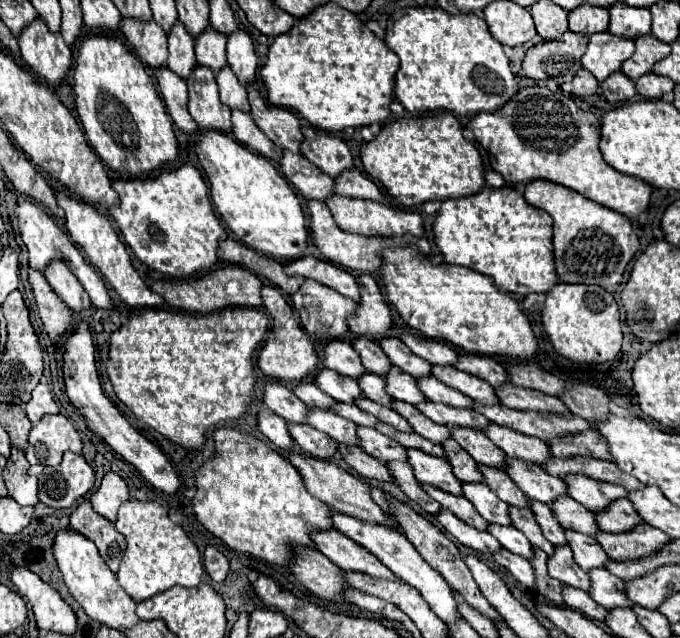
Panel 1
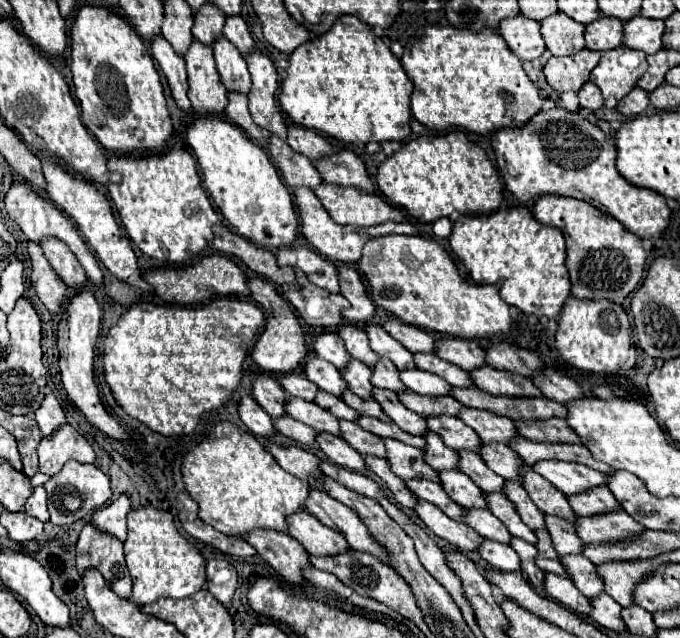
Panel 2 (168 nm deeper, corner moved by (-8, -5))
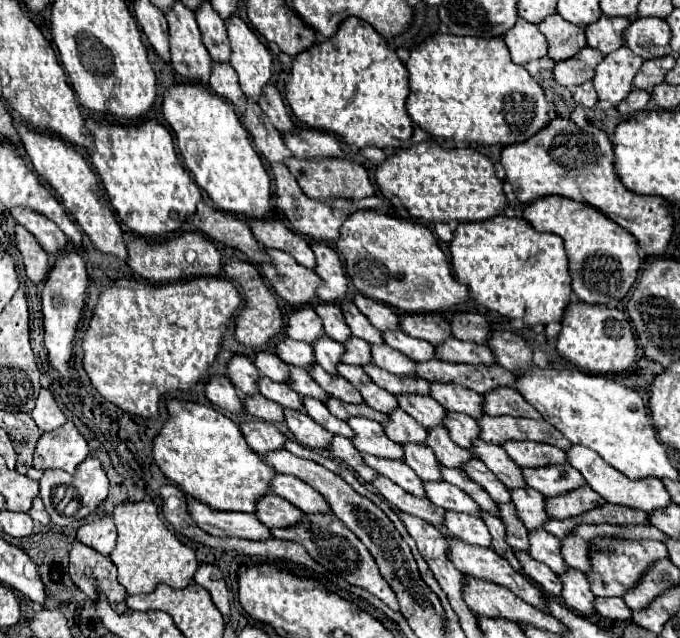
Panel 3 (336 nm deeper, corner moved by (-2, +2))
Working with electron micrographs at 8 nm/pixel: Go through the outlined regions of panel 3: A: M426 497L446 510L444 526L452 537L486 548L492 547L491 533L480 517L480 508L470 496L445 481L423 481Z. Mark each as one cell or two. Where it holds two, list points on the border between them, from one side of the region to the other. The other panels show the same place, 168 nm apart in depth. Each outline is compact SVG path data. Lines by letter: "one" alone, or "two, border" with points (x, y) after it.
A: two, border (446, 511), (458, 511), (479, 516)

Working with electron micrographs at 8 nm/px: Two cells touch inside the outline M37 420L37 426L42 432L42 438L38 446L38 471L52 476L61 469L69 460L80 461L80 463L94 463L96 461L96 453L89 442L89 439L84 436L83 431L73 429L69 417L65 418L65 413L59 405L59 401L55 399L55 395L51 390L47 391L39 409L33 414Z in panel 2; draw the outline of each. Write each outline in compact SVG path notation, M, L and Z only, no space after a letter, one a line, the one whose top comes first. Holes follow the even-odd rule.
M51 390L47 391L39 409L33 416L37 420L37 426L41 430L42 436L51 435L61 425L70 421L69 417L65 418L65 413Z
M71 421L61 425L51 435L42 436L38 446L38 471L52 476L69 460L94 463L96 453L83 431L73 429Z

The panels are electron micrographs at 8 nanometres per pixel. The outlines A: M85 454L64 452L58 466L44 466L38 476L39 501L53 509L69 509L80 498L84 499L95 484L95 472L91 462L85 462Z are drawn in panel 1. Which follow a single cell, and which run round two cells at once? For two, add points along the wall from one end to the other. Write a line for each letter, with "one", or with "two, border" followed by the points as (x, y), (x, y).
A: one

